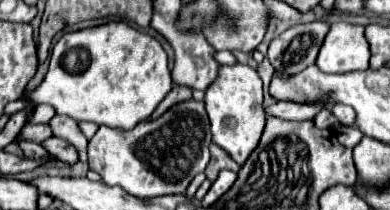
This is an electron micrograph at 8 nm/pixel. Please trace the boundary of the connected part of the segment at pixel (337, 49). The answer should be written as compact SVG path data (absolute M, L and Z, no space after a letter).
M334 22L320 48L316 64L326 74L346 74L346 72L368 70L370 68L370 46L364 36L364 26L352 24L352 22Z

